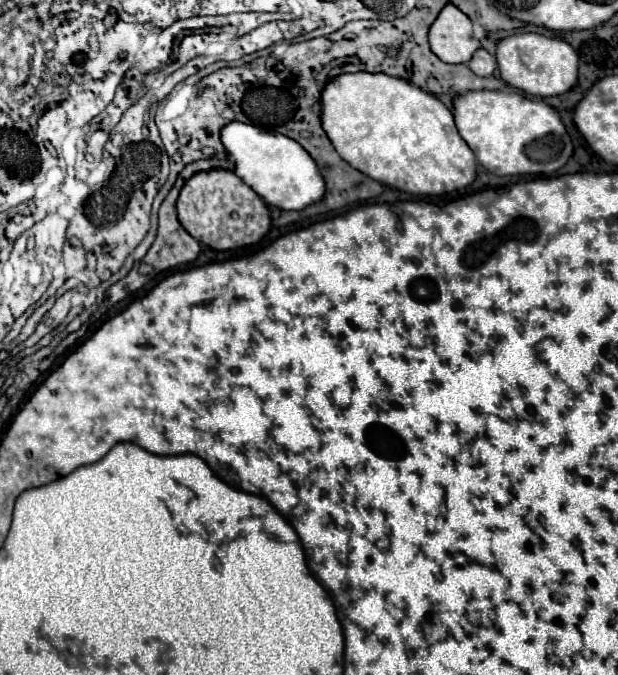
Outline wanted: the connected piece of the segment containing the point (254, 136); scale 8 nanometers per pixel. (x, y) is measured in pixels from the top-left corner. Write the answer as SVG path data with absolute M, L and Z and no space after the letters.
M232 121L222 129L222 143L236 165L234 173L246 185L250 185L270 207L302 211L324 199L324 177L320 175L316 161L294 139L282 133L268 133L260 127Z

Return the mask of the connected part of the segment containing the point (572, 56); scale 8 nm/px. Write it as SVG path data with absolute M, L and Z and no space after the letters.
M538 33L512 35L512 37L498 41L496 61L498 61L500 77L508 85L524 91L526 95L536 95L536 97L562 95L566 91L570 91L578 79L576 51L562 39L544 37Z

